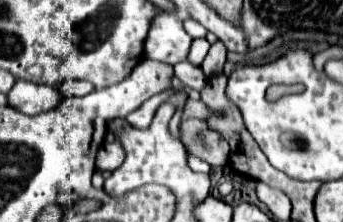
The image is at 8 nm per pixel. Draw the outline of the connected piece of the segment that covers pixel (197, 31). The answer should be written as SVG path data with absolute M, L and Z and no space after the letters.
M191 18L184 22L184 29L193 39L205 38L207 34L207 30L200 23Z

